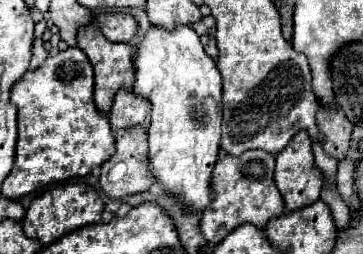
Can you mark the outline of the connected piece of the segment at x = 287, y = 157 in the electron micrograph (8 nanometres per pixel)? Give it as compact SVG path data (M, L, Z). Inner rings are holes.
M299 131L289 145L277 155L277 167L275 167L275 183L283 195L285 209L287 211L297 211L301 207L307 207L319 199L321 187L323 187L323 175L315 167L313 159L313 149L311 149L311 137L307 131Z

